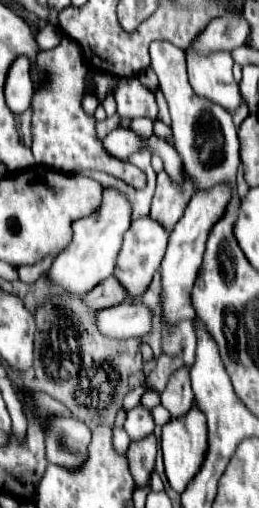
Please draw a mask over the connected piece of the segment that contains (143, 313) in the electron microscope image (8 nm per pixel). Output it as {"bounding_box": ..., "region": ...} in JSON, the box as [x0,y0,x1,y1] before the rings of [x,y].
{"bounding_box":[98,303,154,339],"region":[[[120,303],[98,311],[98,327],[114,339],[144,339],[154,331],[154,311],[144,303]]]}

